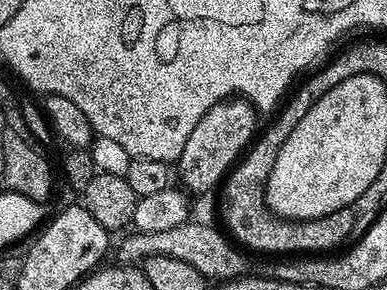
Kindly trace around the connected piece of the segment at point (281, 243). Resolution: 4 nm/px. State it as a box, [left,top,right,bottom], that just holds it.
[219,76,354,254]

